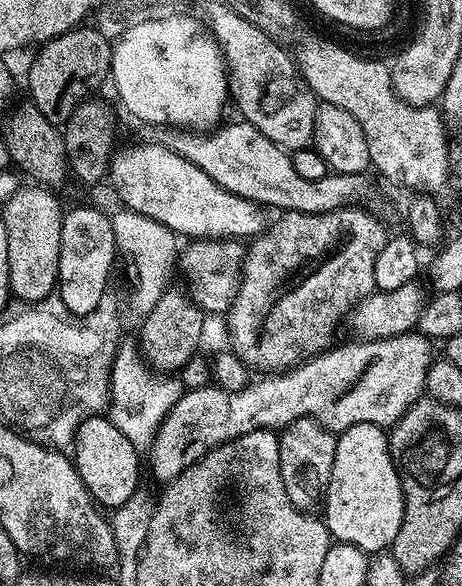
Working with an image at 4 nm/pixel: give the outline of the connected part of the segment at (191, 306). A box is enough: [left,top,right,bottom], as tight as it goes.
[137,288,205,372]

